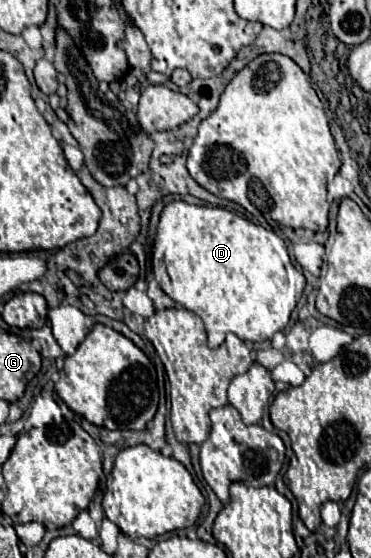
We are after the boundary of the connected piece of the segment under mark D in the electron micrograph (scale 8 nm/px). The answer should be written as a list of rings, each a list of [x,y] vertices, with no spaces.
[[[172,201],[160,213],[152,252],[154,278],[168,297],[200,315],[210,347],[220,347],[228,333],[238,335],[242,341],[262,343],[288,325],[290,313],[306,285],[303,274],[295,271],[289,263],[286,245],[274,231],[254,225],[222,207]]]

